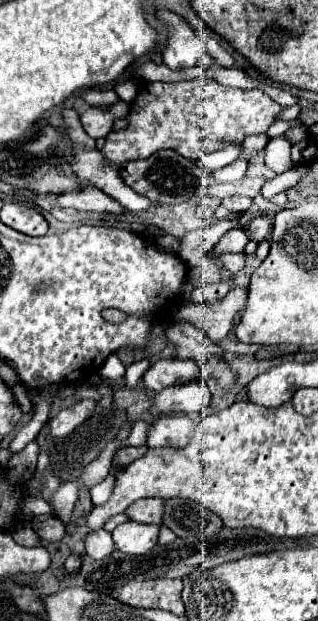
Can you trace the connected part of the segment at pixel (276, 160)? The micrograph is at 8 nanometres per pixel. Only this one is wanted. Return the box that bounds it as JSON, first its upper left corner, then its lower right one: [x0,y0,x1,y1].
[263,138,293,174]

